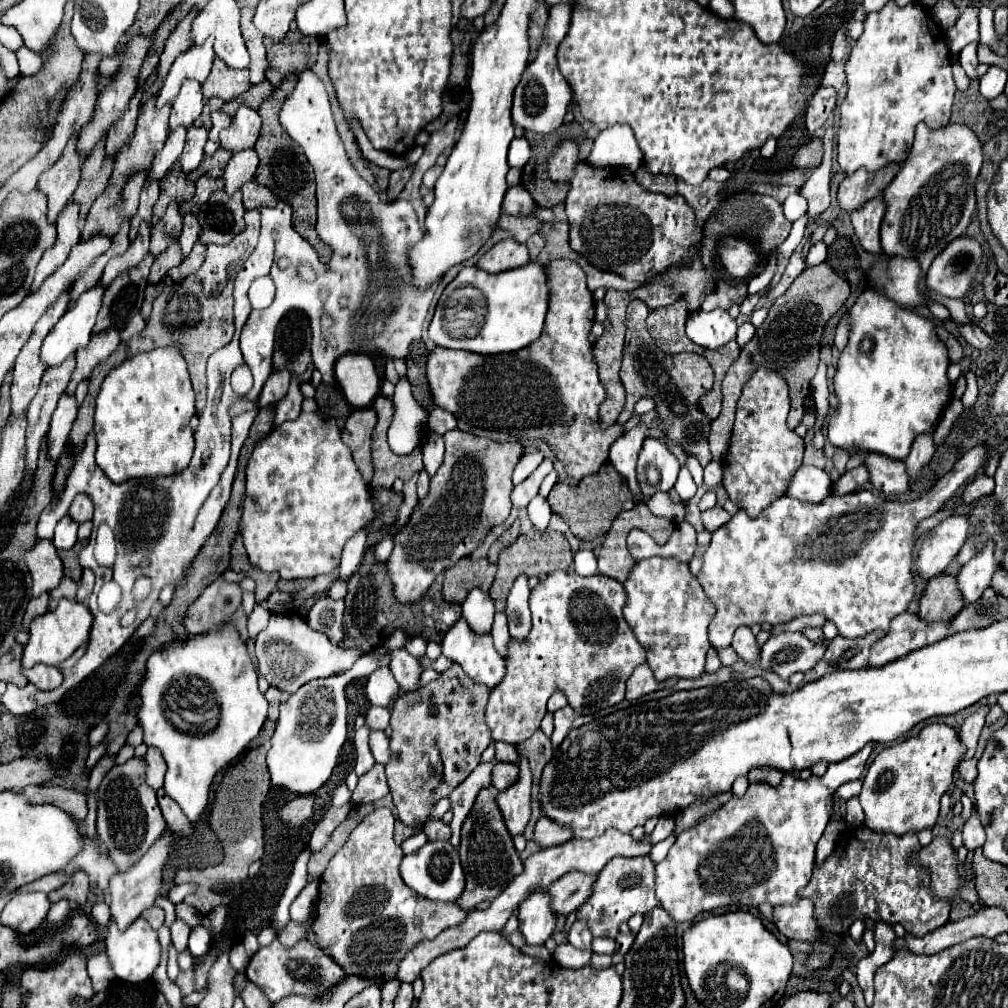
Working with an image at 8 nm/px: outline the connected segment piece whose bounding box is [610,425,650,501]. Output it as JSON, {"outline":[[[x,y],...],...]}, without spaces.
{"outline":[[[638,425],[624,435],[620,435],[614,445],[610,447],[610,463],[618,473],[622,473],[628,481],[630,491],[636,495],[638,501],[642,501],[642,495],[638,495],[638,483],[636,483],[636,459],[642,449],[644,437],[648,435],[648,425]]]}

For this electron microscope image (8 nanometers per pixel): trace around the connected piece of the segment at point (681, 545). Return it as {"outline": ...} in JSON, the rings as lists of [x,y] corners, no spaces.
{"outline":[[[680,523],[676,525],[672,535],[664,547],[660,547],[658,557],[674,557],[690,563],[696,549],[696,531],[690,523]]]}

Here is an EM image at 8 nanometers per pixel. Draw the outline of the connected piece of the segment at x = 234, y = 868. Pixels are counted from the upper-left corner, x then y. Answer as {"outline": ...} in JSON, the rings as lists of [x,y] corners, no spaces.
{"outline":[[[268,743],[262,747],[256,747],[248,751],[236,765],[228,769],[228,773],[222,777],[216,793],[210,815],[222,815],[222,817],[208,817],[210,829],[216,833],[224,847],[224,859],[218,865],[208,865],[206,869],[184,869],[174,875],[174,883],[196,883],[198,889],[192,895],[186,895],[184,903],[192,905],[198,913],[206,915],[216,905],[220,905],[220,895],[214,891],[214,885],[218,883],[242,883],[248,877],[248,867],[252,861],[260,859],[264,853],[264,839],[262,839],[262,803],[270,789],[270,775],[266,771],[266,751]]]}

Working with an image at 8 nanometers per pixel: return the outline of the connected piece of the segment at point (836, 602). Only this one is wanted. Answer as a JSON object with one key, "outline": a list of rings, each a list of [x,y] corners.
{"outline":[[[978,445],[964,453],[956,467],[932,487],[930,493],[916,501],[884,501],[878,493],[858,491],[848,495],[834,495],[822,503],[806,503],[784,495],[774,501],[758,519],[750,519],[746,511],[738,511],[726,525],[712,533],[712,541],[704,551],[702,569],[698,573],[698,583],[706,591],[706,597],[716,607],[716,615],[708,627],[708,639],[714,649],[728,647],[732,635],[742,625],[752,623],[788,623],[800,615],[824,613],[826,619],[834,621],[840,635],[862,637],[872,629],[884,629],[890,621],[904,613],[914,597],[914,573],[912,573],[912,549],[914,549],[914,529],[916,525],[934,515],[944,501],[948,501],[962,485],[974,479],[974,475],[984,467],[988,451]]]}

